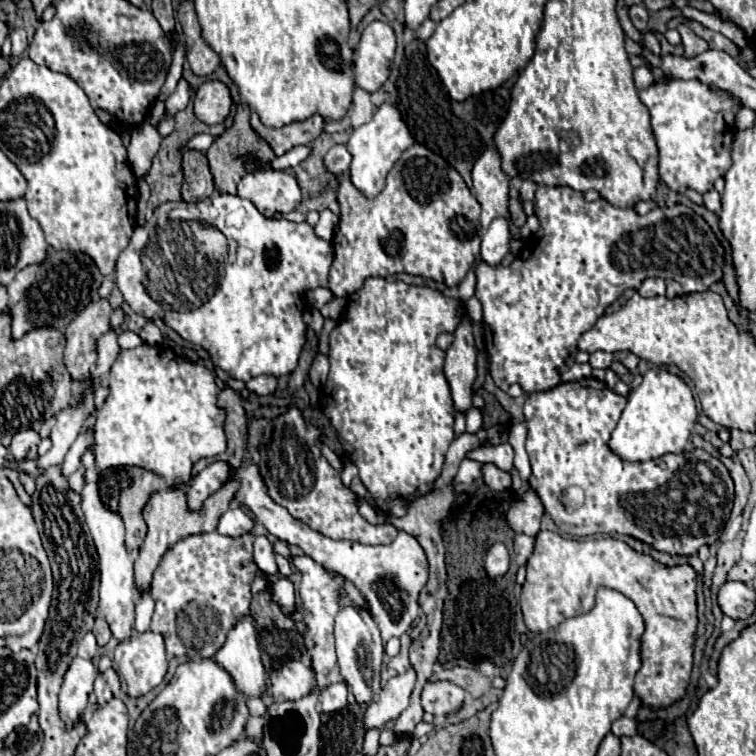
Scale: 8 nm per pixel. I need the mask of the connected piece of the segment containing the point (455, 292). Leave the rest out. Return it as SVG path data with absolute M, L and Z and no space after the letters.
M470 270L458 287L453 288L447 287L442 292L447 297L453 297L456 299L466 301L474 296L475 286L476 286L475 272Z

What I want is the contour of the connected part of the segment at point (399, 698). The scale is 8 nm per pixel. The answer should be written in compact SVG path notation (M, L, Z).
M407 669L403 675L389 679L383 687L379 697L367 707L365 725L367 729L381 727L385 721L395 721L403 709L409 705L409 695L415 687L415 669Z

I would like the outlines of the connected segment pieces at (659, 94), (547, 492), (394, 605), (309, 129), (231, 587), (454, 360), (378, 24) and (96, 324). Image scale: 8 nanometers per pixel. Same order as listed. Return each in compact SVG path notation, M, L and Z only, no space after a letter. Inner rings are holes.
M699 81L653 83L639 91L639 99L651 113L651 127L659 149L659 177L667 187L683 193L685 187L705 193L713 181L731 167L731 141L739 101L723 91L711 91Z
M587 377L573 383L561 383L549 391L531 393L525 401L525 421L529 427L527 435L527 453L533 467L531 487L535 487L545 513L551 515L555 525L579 539L587 535L631 535L637 541L651 545L657 551L669 555L695 555L701 545L713 545L731 515L735 485L729 475L729 469L709 455L705 449L691 449L679 455L667 453L655 461L623 461L607 449L607 441L621 417L625 397L617 395L607 387L605 381ZM571 487L581 489L583 501L571 505L567 501L567 491Z
M241 465L237 469L237 479L241 483L237 495L241 495L243 505L247 505L255 513L257 521L261 521L271 535L275 535L281 541L287 541L289 545L297 545L315 563L319 563L327 571L333 571L345 577L361 591L361 595L367 601L369 613L381 631L383 641L391 637L401 637L413 627L413 621L419 617L419 603L417 603L419 591L427 583L427 557L421 545L415 541L415 537L399 531L395 541L389 545L363 545L363 543L353 543L353 541L333 541L309 529L305 523L293 519L285 507L277 505L267 495L267 489L263 485L257 465L249 465L249 467Z
M251 113L251 127L257 131L257 135L261 135L271 145L271 149L277 155L283 155L297 145L311 145L323 133L325 119L321 115L313 115L305 121L293 121L291 125L275 129L263 125L259 121L259 115Z
M217 531L191 535L169 547L151 581L151 595L155 599L151 631L165 637L169 655L213 657L217 653L231 625L249 613L249 587L257 575L251 553L251 535L231 539Z
M463 321L455 329L455 341L447 349L445 357L445 377L451 387L453 395L453 407L457 413L467 413L473 405L473 381L477 377L475 373L475 345L473 345L473 333L471 333L471 321Z
M373 21L365 27L355 61L357 87L375 93L387 81L395 59L395 31L383 21Z
M107 299L91 301L65 329L65 365L73 379L87 379L97 361L97 339L109 331L111 305Z

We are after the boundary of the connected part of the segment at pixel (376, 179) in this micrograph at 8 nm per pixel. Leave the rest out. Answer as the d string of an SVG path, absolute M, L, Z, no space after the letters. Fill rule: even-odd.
M383 103L373 115L373 119L357 127L347 141L347 149L353 155L353 161L349 167L353 185L367 197L375 197L385 187L385 177L389 169L411 143L413 143L413 137L411 137L411 131L407 129L407 123L403 121L403 115L399 113L399 107L395 103Z

